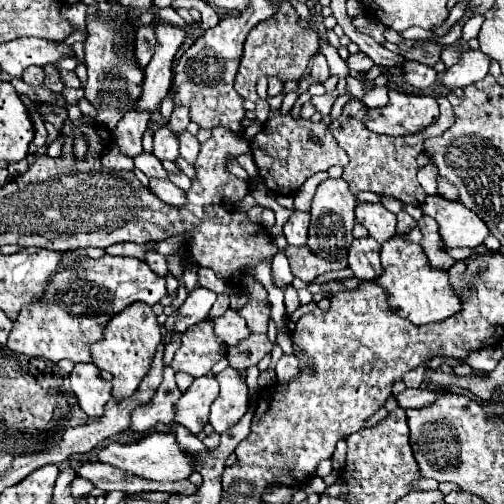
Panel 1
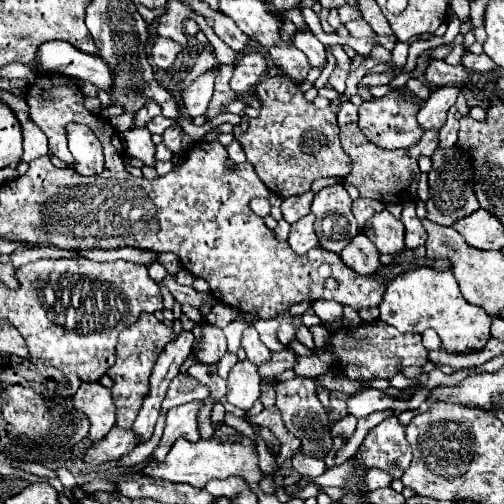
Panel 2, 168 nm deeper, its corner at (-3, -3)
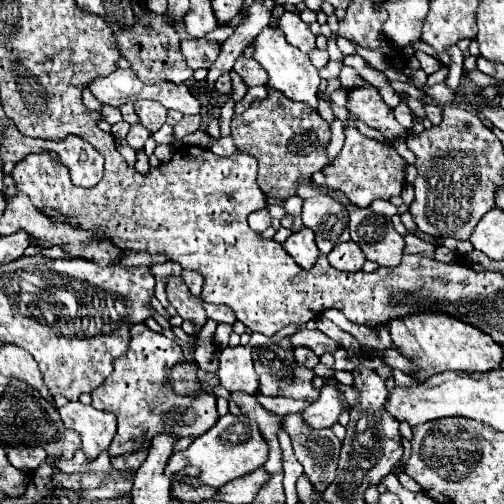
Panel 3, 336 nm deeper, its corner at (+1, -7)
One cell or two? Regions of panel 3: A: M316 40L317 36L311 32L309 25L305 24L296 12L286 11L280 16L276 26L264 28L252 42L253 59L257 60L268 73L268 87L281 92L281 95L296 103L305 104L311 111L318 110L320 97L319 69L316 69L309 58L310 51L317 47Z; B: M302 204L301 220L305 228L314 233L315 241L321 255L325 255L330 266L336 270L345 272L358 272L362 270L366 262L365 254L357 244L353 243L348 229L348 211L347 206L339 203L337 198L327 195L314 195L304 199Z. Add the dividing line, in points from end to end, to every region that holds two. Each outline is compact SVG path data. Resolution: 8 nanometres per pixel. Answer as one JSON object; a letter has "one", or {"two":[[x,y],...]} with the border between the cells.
{"A":{"two":[[276,25],[290,43],[308,55]]},"B":{"two":[[350,239],[337,243],[325,255]]}}

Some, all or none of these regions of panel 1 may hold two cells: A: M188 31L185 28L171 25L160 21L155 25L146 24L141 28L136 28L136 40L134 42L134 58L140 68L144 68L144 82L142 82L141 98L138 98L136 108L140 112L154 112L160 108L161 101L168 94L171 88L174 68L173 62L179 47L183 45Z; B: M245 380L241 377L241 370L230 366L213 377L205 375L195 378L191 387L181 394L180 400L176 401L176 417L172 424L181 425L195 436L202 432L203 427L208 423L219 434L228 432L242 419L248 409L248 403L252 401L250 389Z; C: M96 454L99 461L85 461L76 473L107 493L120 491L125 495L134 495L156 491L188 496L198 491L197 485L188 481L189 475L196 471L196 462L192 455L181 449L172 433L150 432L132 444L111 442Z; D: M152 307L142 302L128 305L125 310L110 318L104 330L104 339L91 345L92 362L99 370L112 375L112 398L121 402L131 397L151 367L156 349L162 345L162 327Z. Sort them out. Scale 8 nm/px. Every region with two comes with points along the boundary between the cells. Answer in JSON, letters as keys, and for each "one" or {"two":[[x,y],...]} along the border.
{"A":{"two":[[154,25],[156,44],[152,56],[144,68]]},"B":{"two":[[214,376],[213,378],[217,382],[219,390],[210,404],[209,422]]},"C":{"two":[[99,461],[112,464],[145,479],[157,481],[187,480]]},"D":"one"}

